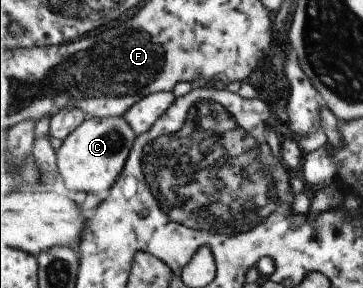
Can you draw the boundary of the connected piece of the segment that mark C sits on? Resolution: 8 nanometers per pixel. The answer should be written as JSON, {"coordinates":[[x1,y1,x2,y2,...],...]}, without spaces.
{"coordinates":[[124,116,89,117,69,138,62,141,57,152,58,167,65,187,92,194,109,191,123,175,137,137,134,128]]}

